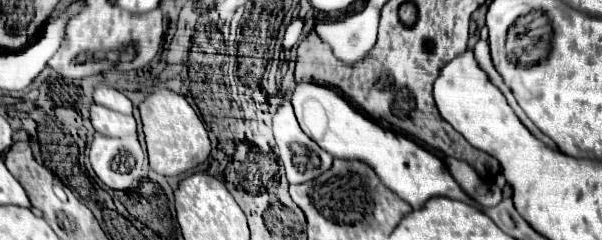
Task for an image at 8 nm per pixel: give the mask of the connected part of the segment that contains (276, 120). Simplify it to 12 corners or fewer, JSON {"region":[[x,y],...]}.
{"region":[[291,103],[273,117],[289,183],[329,171],[333,157],[301,131]]}

